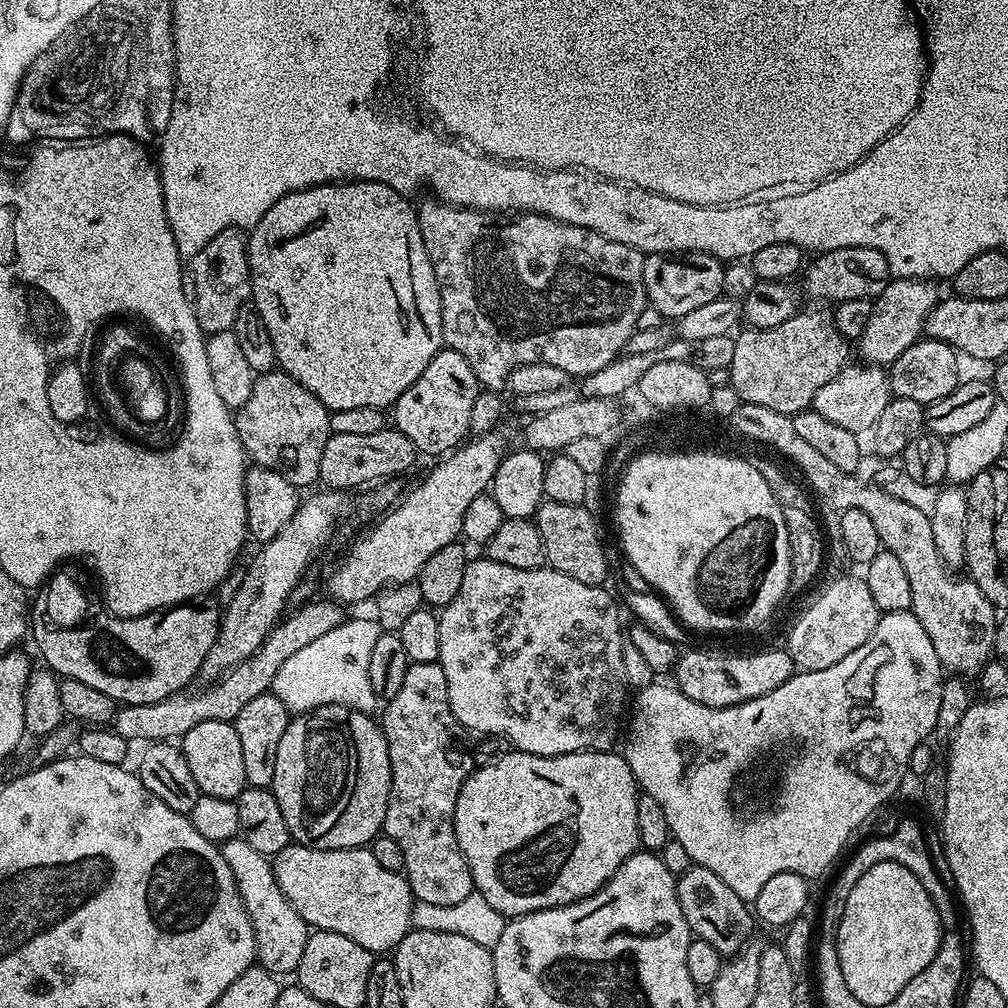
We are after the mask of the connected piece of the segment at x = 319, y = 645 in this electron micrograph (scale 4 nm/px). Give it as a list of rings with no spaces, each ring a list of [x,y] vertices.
[[[345,619],[330,634],[302,646],[296,654],[290,654],[278,670],[271,691],[288,708],[289,713],[309,712],[327,704],[341,704],[359,712],[371,713],[378,698],[370,686],[370,654],[377,644],[382,629],[375,619]]]

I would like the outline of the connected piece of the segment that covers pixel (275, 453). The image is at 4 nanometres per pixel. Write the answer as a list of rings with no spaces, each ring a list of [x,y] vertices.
[[[271,370],[257,375],[246,406],[238,409],[234,419],[247,459],[253,465],[282,474],[286,482],[304,490],[307,484],[319,481],[322,450],[326,450],[330,435],[329,415],[327,406],[318,402],[306,386],[285,372]]]

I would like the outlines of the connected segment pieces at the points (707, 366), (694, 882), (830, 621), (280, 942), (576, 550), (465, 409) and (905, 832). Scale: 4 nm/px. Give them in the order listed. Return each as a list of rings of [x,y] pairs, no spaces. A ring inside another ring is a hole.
[[[717,334],[714,338],[702,338],[702,342],[691,344],[689,340],[675,339],[670,342],[670,346],[662,346],[662,350],[654,350],[654,354],[634,354],[633,356],[624,354],[614,362],[610,362],[610,366],[602,366],[602,370],[598,370],[594,374],[583,377],[579,381],[580,390],[575,386],[567,388],[559,388],[558,390],[545,390],[539,394],[526,394],[525,396],[515,397],[514,403],[520,412],[528,412],[529,417],[541,416],[542,414],[550,414],[550,410],[558,410],[558,406],[566,406],[570,402],[581,399],[581,396],[598,396],[603,400],[616,400],[620,398],[627,388],[635,389],[639,385],[642,374],[646,374],[646,370],[650,370],[658,362],[670,362],[671,360],[691,360],[697,366],[703,368],[705,372],[721,370],[722,367],[730,367],[734,362],[734,342],[736,336],[729,334],[723,336]]]
[[[688,868],[677,879],[676,893],[678,906],[682,906],[682,914],[693,937],[710,942],[710,946],[718,950],[720,957],[735,956],[753,939],[754,916],[749,905],[742,898],[738,898],[738,894],[734,894],[734,890],[730,890],[730,886],[726,886],[726,882],[718,878],[718,874],[705,868]]]
[[[859,575],[840,576],[832,580],[812,601],[808,609],[797,618],[788,632],[786,651],[792,659],[793,669],[802,672],[826,670],[826,666],[834,666],[834,662],[842,662],[846,654],[854,654],[870,634],[874,634],[874,626],[880,624],[881,610],[874,606],[874,598],[870,595],[870,586]]]
[[[241,835],[219,845],[219,850],[222,858],[226,858],[226,866],[230,866],[230,874],[234,874],[242,906],[250,918],[256,947],[255,963],[277,978],[291,977],[298,962],[302,962],[310,925],[302,918],[302,914],[298,914],[298,910],[294,910],[286,894],[282,894],[282,886],[278,886],[274,878],[269,857],[258,854],[258,850],[254,850],[254,846],[250,846],[250,842],[246,842]]]
[[[545,499],[537,510],[534,522],[544,539],[547,563],[578,582],[603,585],[608,576],[608,556],[604,553],[604,540],[600,537],[600,524],[594,513],[584,504],[563,504]]]
[[[445,346],[430,362],[430,366],[418,374],[418,382],[414,382],[414,386],[410,386],[396,399],[391,409],[396,419],[394,427],[410,438],[417,453],[436,456],[432,458],[443,457],[459,448],[469,435],[472,426],[470,410],[474,410],[474,398],[481,391],[474,370],[470,370],[470,362],[466,362],[462,354]]]
[[[908,818],[901,819],[900,825],[892,834],[873,836],[864,841],[866,841],[865,844],[848,861],[846,861],[847,859],[843,861],[844,869],[833,878],[832,885],[828,888],[828,897],[824,900],[824,913],[821,914],[820,920],[818,916],[818,935],[814,940],[814,960],[823,961],[835,974],[840,971],[838,946],[836,945],[838,922],[842,918],[846,898],[850,898],[850,890],[854,890],[854,882],[858,882],[858,878],[862,878],[862,874],[866,874],[866,870],[870,870],[870,866],[878,866],[878,862],[887,860],[898,862],[920,879],[922,886],[926,886],[926,894],[930,894],[930,898],[935,904],[938,902],[951,904],[954,900],[949,885],[947,883],[944,885],[940,881],[939,874],[936,873],[936,864],[932,861],[931,854],[928,853],[928,844],[924,841],[923,830],[914,821],[908,820]],[[947,887],[950,893],[948,893]]]

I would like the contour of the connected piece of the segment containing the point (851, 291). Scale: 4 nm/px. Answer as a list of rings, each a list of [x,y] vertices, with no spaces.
[[[850,246],[819,253],[815,258],[807,261],[802,272],[803,276],[803,295],[807,299],[809,296],[812,300],[829,300],[829,305],[832,306],[850,298],[866,300],[880,296],[882,290],[886,290],[889,281],[893,279],[890,266],[883,254],[866,246]]]

